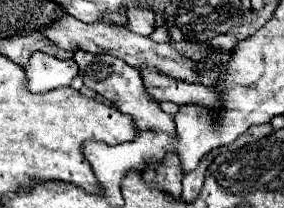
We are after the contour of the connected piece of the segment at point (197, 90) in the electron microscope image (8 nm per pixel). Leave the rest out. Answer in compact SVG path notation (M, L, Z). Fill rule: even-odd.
M140 66L138 72L142 74L142 82L146 86L146 92L156 102L174 102L174 104L188 104L188 102L200 102L204 106L216 106L220 100L212 92L212 88L202 84L188 84L184 80L170 78L168 74L162 74L160 70L154 70L152 66Z

